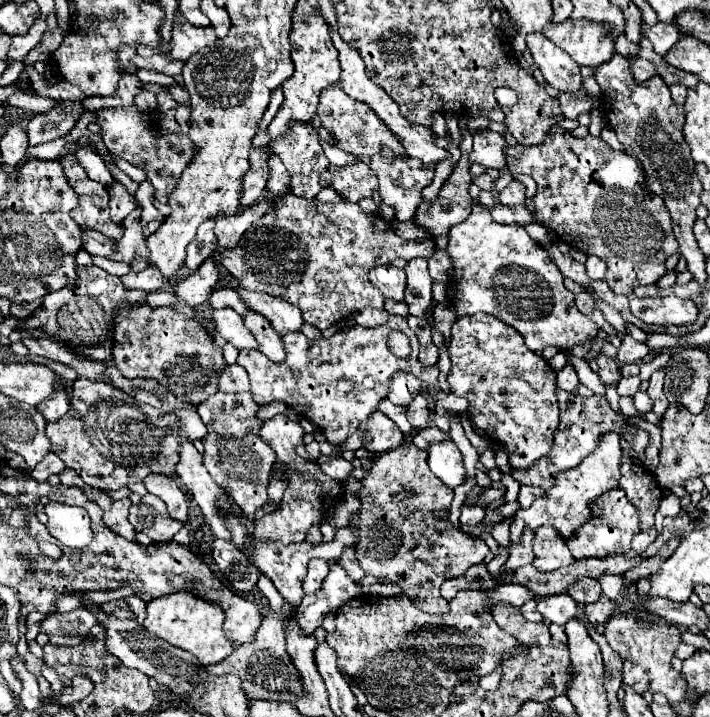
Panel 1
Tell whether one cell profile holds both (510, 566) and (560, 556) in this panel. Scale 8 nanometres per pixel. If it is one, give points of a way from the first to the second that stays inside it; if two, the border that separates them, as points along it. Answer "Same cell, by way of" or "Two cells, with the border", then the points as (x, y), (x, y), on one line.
Two cells, with the border (532, 564), (533, 560), (535, 559), (535, 553), (532, 549), (534, 531)

